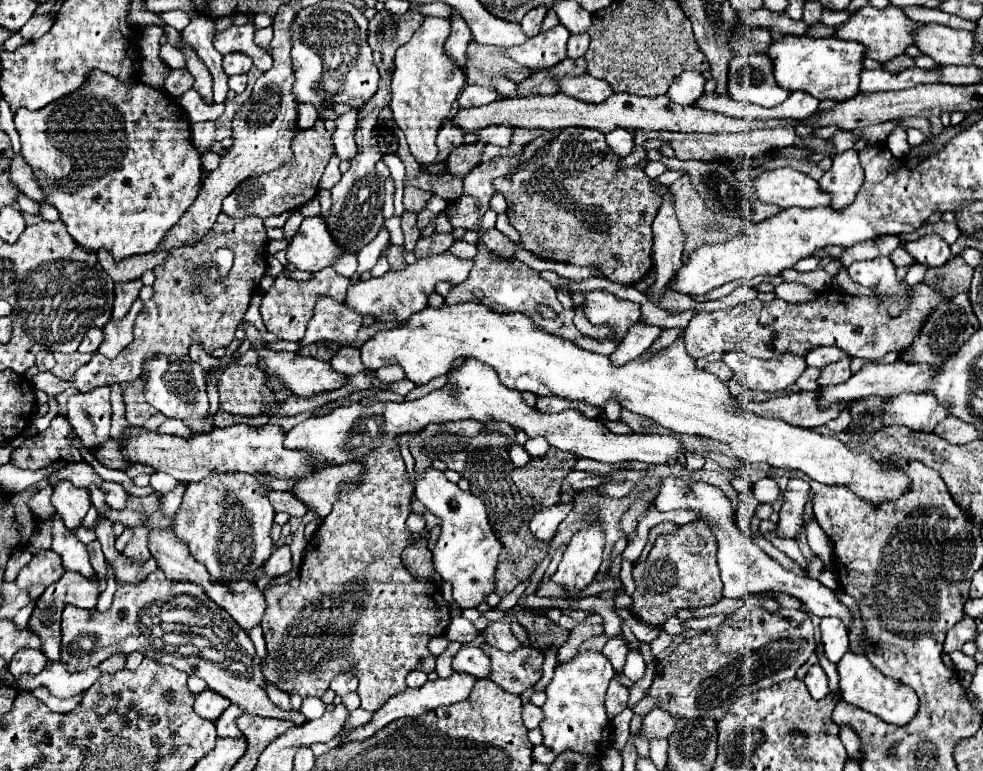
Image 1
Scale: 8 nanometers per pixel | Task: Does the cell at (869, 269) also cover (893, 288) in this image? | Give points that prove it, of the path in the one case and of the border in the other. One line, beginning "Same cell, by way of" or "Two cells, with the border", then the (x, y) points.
Same cell, by way of (886, 276)

